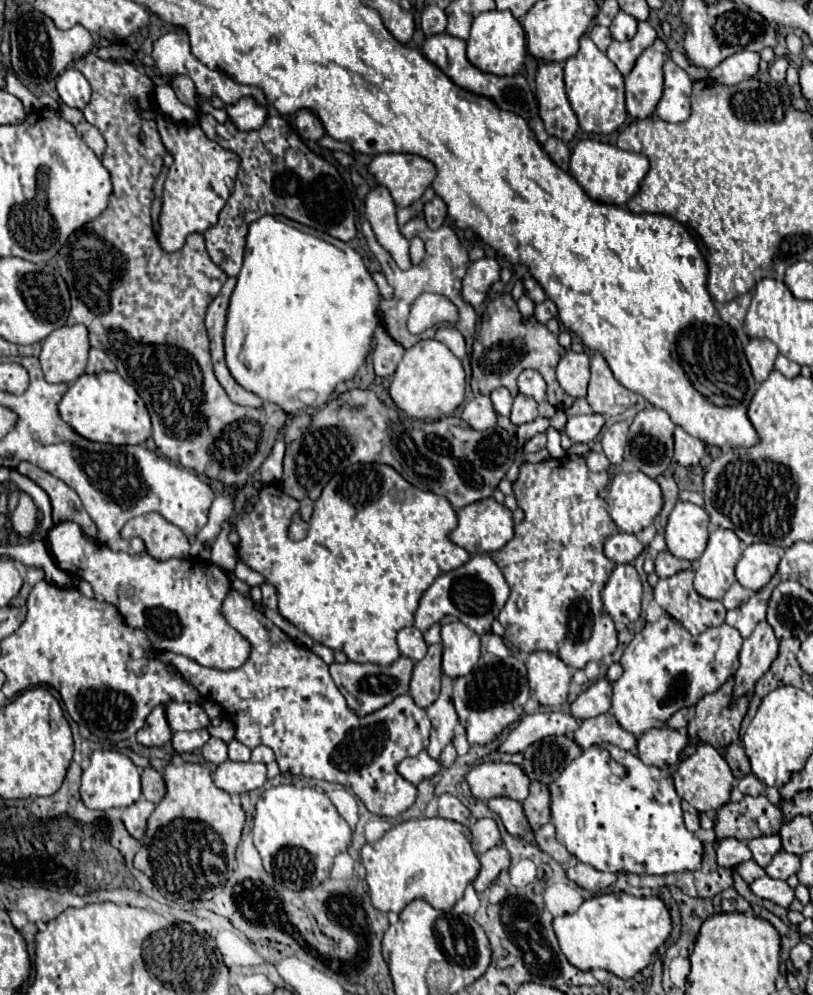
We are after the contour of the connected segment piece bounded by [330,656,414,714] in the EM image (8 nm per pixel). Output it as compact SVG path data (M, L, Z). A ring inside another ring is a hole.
M400 656L394 664L390 666L378 666L378 664L356 664L356 662L346 662L346 664L330 664L330 676L336 680L336 684L344 686L348 694L352 694L366 710L368 714L388 706L392 700L408 692L410 676L412 676L412 666L414 662L406 656Z

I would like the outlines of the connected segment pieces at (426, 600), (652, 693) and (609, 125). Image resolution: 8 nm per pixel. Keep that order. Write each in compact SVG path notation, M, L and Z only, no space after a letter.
M476 554L464 566L450 570L434 580L434 584L420 598L420 606L414 614L414 626L426 632L432 624L440 622L444 616L456 616L468 628L472 628L476 634L482 636L490 630L490 624L502 610L508 594L510 588L504 580L504 574L494 564L494 560L488 554Z
M664 614L656 622L648 622L642 632L634 634L632 642L626 646L620 666L624 674L612 684L612 714L618 720L618 724L634 734L636 738L650 730L650 728L664 728L666 720L678 712L680 708L694 708L698 700L706 694L716 692L722 688L730 676L734 676L738 668L738 654L742 648L742 636L732 628L730 624L722 624L716 628L708 628L700 636L692 636L686 628L682 628L678 622L674 622L668 614Z
M582 36L578 54L564 62L564 82L566 82L568 100L578 116L578 124L584 132L610 134L618 126L622 126L622 122L626 120L624 78L618 72L618 68L614 66L614 62L610 62L608 56L596 48L596 44L590 40L590 36Z

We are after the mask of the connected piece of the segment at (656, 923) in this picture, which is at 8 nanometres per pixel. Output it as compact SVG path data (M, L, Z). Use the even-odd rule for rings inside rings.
M604 893L584 900L576 912L554 918L556 938L572 966L580 970L604 968L618 978L632 978L646 968L652 954L670 936L670 930L670 912L656 896L638 898L625 893Z

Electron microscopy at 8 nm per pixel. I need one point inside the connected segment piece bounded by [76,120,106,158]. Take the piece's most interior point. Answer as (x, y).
(90, 134)

